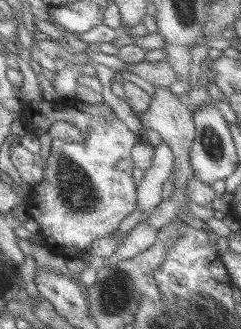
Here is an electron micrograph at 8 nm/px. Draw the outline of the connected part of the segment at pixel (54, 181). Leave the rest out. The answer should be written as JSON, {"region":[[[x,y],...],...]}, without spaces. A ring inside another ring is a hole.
{"region":[[[56,99],[38,104],[27,102],[23,104],[22,110],[21,121],[29,134],[49,134],[57,121],[67,121],[90,133],[90,139],[83,143],[67,143],[61,139],[52,139],[43,182],[34,184],[37,195],[31,195],[25,205],[28,218],[35,220],[39,225],[42,243],[53,254],[65,258],[77,256],[79,252],[87,251],[95,240],[115,233],[121,221],[138,208],[138,182],[133,179],[133,147],[138,145],[139,136],[121,121],[113,110],[96,104],[86,104],[80,100]]]}

